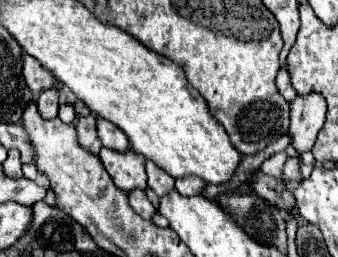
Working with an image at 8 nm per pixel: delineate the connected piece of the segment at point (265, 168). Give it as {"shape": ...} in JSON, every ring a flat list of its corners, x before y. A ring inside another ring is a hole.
{"shape":[[285,152,276,153,267,160,265,160,260,166,259,170,264,174,280,179,282,175,283,166,286,160,287,155]]}

